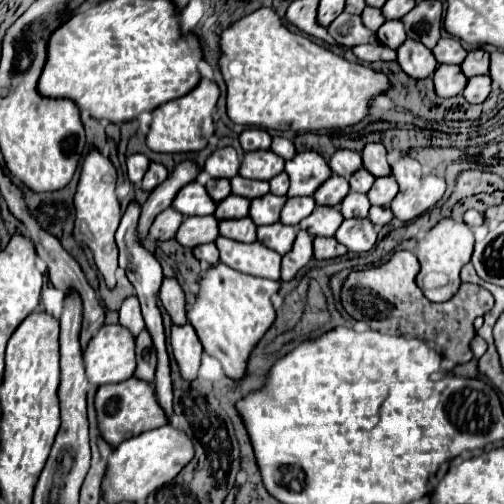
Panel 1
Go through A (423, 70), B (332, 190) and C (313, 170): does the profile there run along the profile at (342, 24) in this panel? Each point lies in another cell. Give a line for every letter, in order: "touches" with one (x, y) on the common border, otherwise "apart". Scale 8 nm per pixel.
A: apart
B: apart
C: apart

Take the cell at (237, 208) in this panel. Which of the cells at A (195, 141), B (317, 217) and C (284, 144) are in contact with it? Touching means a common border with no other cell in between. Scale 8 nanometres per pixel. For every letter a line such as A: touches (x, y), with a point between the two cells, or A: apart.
A: apart
B: apart
C: apart

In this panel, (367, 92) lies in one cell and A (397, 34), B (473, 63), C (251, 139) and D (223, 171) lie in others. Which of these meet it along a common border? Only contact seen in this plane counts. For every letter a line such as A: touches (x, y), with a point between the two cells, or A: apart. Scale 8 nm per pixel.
A: apart
B: apart
C: touches (256, 126)
D: apart

